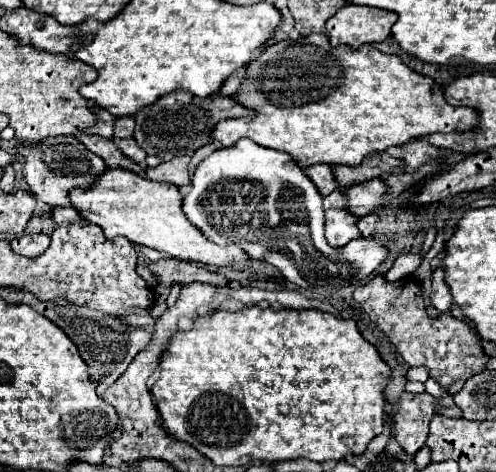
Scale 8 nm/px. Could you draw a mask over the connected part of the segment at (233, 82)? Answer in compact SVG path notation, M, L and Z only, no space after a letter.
M232 74L224 82L224 85L221 87L218 92L219 95L229 96L237 92L241 87L244 80L244 76Z

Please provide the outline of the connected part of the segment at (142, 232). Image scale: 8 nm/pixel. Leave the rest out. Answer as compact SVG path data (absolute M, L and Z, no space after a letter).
M106 169L102 177L90 189L70 191L70 201L78 213L102 227L106 239L124 237L130 243L140 243L142 247L156 249L168 257L196 261L210 267L232 267L244 271L250 265L250 257L236 245L218 245L194 227L182 211L182 193L172 183L158 183L140 177L126 169Z

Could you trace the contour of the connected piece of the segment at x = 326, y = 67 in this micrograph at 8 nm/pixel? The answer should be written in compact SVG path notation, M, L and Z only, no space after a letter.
M314 33L298 41L284 39L264 49L254 63L250 63L244 87L236 93L236 97L258 115L222 121L214 127L212 137L224 147L248 137L262 147L292 155L302 169L316 163L360 165L372 153L382 153L394 145L406 145L432 133L472 131L480 127L480 115L476 109L448 105L442 87L434 79L414 73L400 61L400 57L386 55L372 45L362 45L360 49L352 49L348 45L330 47L328 37L322 33Z

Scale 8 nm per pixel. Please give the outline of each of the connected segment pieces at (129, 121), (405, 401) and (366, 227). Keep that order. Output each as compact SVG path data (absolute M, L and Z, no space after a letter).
M120 117L120 119L116 119L114 137L116 139L124 139L124 137L132 137L132 135L134 135L134 117Z
M402 393L400 407L394 415L394 437L402 449L414 455L424 447L428 439L430 419L436 415L436 407L444 405L442 399L432 397L430 393Z
M369 214L361 218L358 222L358 228L361 235L364 237L373 235L378 221L379 217L375 214Z

